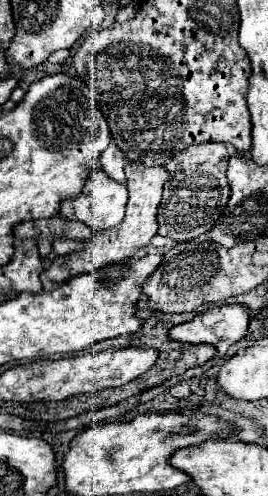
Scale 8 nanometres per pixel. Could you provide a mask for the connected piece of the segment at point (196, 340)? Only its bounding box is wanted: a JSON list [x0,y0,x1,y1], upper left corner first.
[168,304,250,354]

